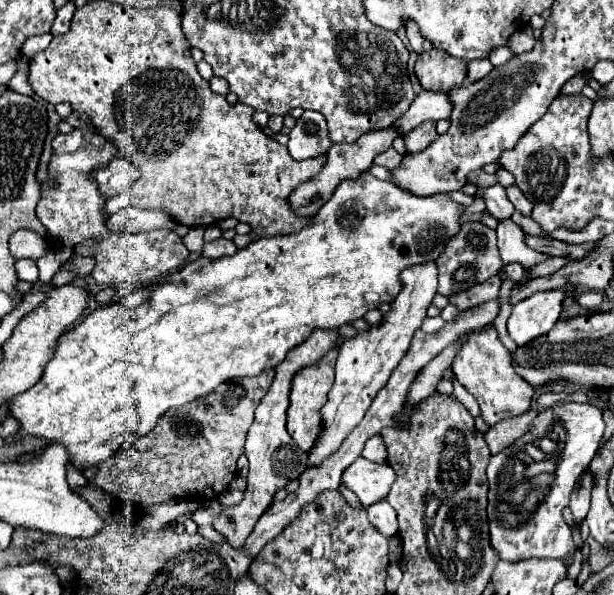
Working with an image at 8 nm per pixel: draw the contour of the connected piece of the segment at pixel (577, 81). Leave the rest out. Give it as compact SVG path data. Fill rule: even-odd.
M575 75L573 79L569 79L569 81L563 85L561 93L581 93L583 85L585 85L585 75Z

